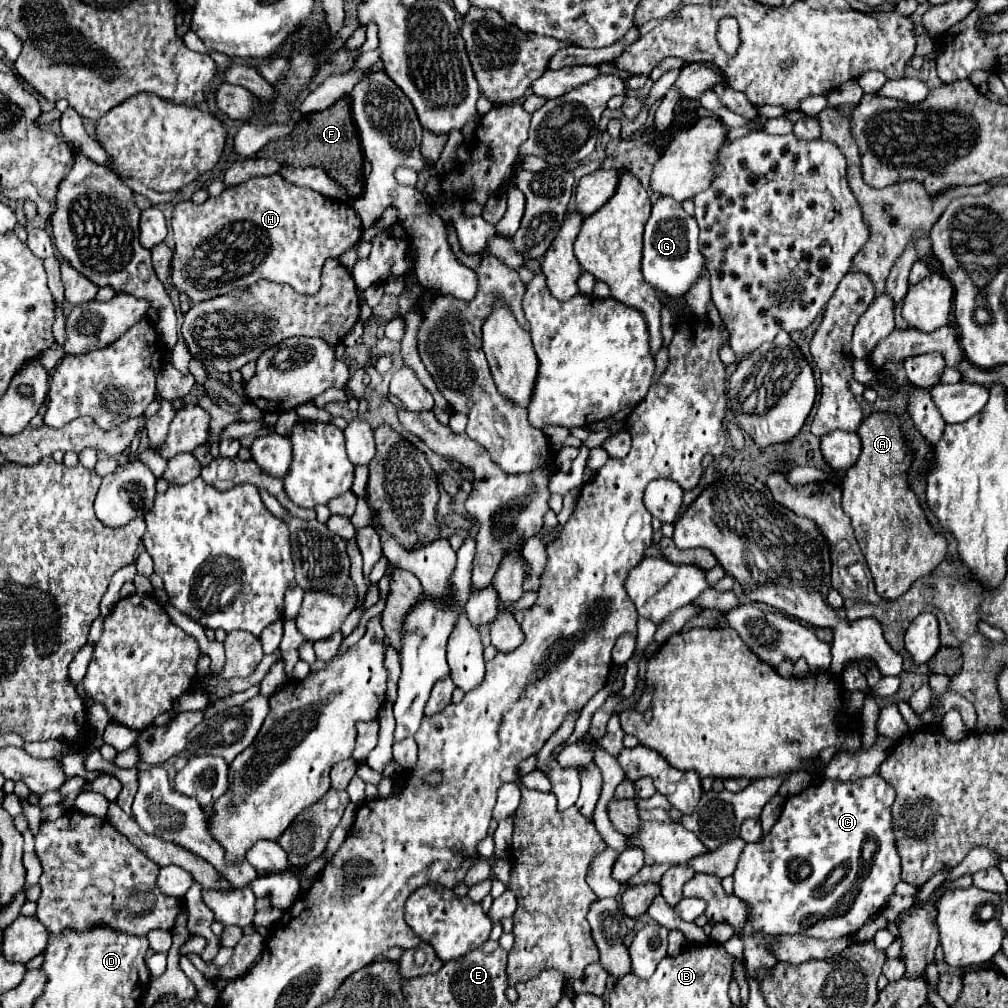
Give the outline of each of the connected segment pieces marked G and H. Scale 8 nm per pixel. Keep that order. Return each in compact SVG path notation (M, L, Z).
M660 197L652 207L652 215L646 223L644 231L644 257L642 257L642 273L644 279L652 285L668 293L670 297L682 297L690 285L702 275L704 259L698 251L698 223L690 217L678 201L672 197Z
M280 175L252 177L246 183L226 187L218 197L196 205L192 201L178 201L172 213L174 229L174 259L172 283L186 293L192 303L208 301L230 293L232 289L248 287L260 279L286 283L296 293L314 295L320 291L320 271L328 257L340 257L354 247L362 237L362 221L350 203L324 197L308 187L298 187L282 181Z

